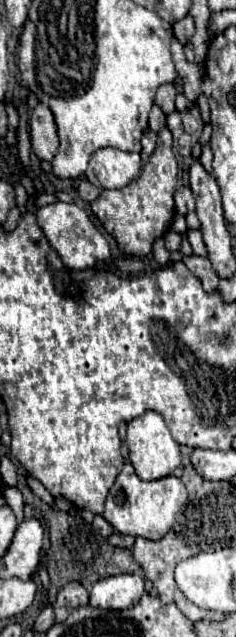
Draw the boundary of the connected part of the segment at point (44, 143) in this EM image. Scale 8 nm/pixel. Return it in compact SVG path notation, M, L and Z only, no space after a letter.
M38 103L30 117L30 139L32 139L32 151L44 161L52 161L60 141L56 133L54 115L44 103Z

